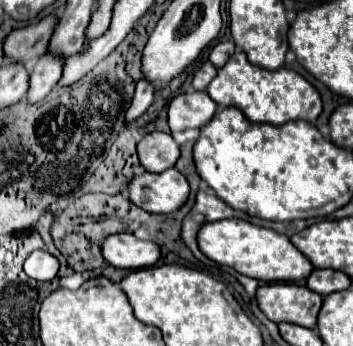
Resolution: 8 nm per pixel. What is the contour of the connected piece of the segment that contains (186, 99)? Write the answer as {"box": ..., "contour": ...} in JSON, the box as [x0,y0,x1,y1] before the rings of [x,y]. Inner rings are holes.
{"box":[168,92,218,132],"contour":[[[188,92],[172,98],[168,106],[168,124],[172,132],[202,128],[216,114],[218,104],[206,92]]]}

